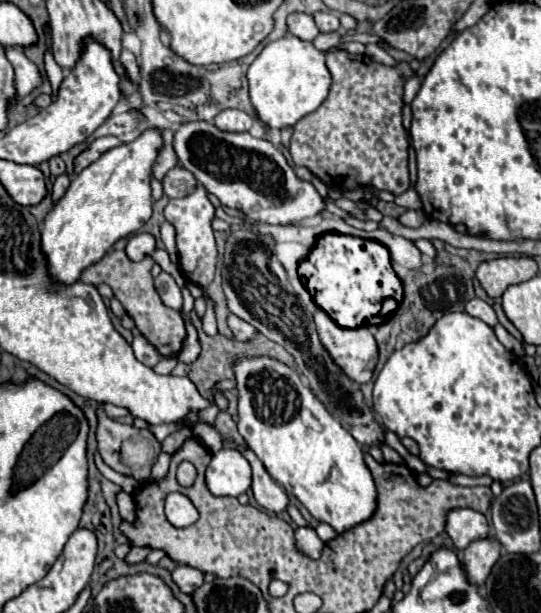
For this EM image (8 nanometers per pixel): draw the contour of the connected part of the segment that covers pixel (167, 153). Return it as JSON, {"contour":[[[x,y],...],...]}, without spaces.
{"contour":[[[164,128],[164,130],[160,130],[162,132],[162,140],[164,140],[164,146],[160,148],[160,152],[158,152],[158,158],[156,158],[156,164],[154,164],[154,176],[158,178],[158,180],[162,180],[164,178],[164,174],[166,174],[166,170],[168,168],[174,168],[178,162],[178,158],[176,158],[176,152],[174,152],[174,148],[172,148],[172,130],[170,128]]]}

